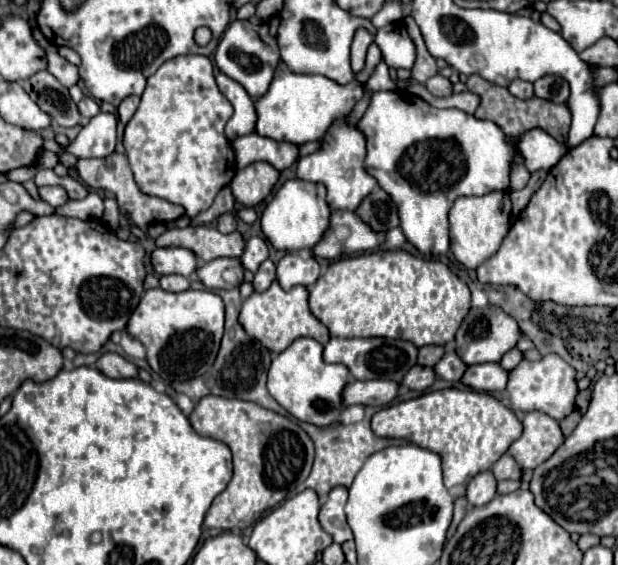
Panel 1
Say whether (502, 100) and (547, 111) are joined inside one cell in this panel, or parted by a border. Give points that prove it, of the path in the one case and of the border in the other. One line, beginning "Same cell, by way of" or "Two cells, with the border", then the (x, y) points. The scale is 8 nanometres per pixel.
Same cell, by way of (523, 117)

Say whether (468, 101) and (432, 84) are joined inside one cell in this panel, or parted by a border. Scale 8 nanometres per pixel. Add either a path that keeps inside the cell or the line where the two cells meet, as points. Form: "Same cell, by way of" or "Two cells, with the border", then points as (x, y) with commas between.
Two cells, with the border (436, 100), (442, 97), (451, 96), (451, 94), (453, 93)

